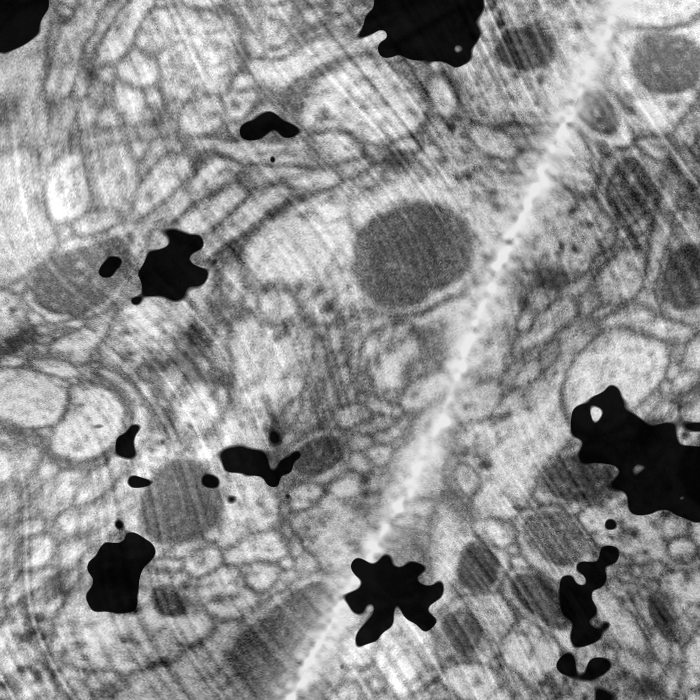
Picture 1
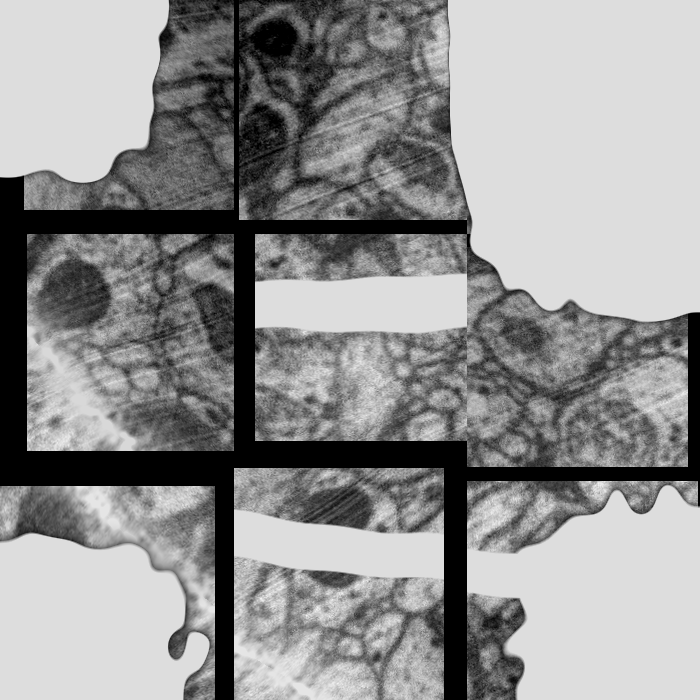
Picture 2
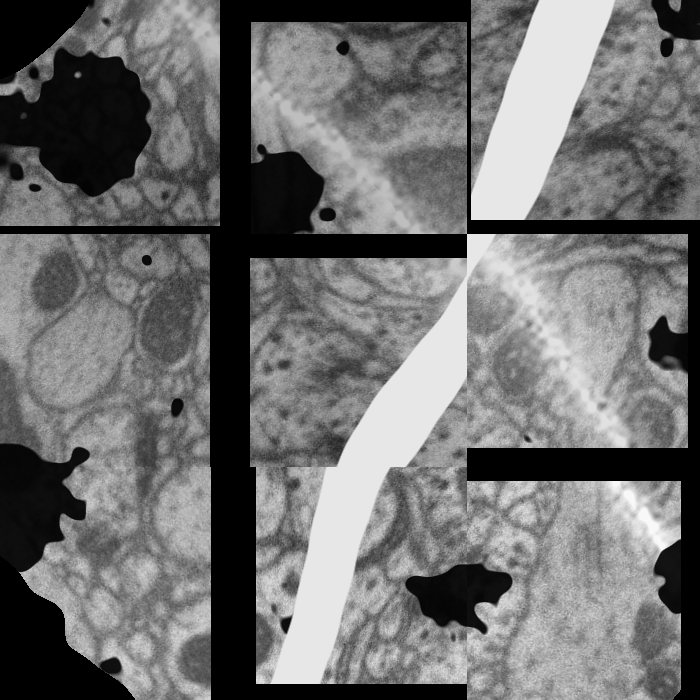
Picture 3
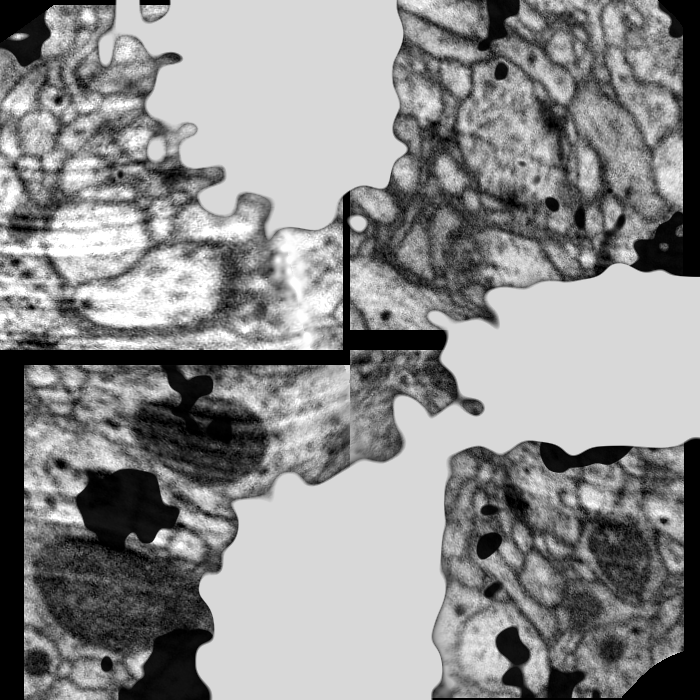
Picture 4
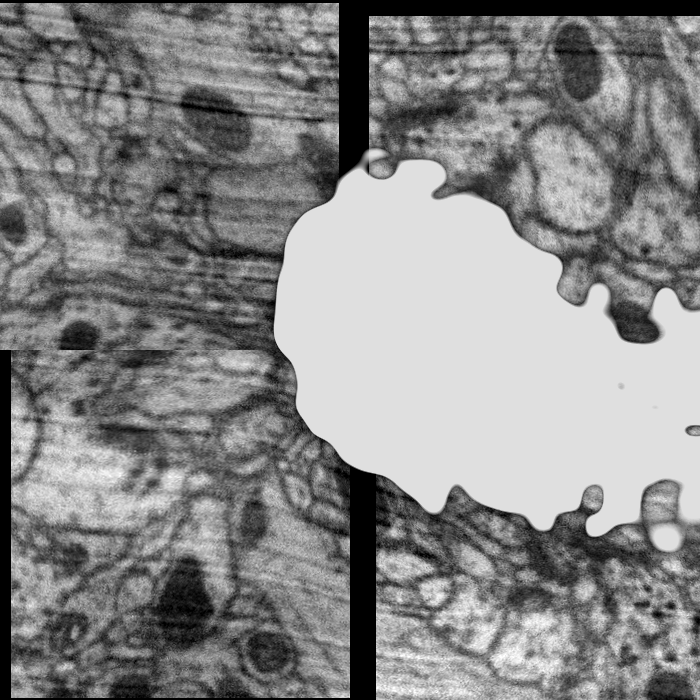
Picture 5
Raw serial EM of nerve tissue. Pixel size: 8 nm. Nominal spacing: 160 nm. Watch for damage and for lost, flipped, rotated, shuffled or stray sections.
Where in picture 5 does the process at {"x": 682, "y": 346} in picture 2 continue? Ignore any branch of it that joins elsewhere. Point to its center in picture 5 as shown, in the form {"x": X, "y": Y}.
{"x": 461, "y": 141}

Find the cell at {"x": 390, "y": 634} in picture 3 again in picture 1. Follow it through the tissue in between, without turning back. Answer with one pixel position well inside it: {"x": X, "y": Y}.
{"x": 34, "y": 553}

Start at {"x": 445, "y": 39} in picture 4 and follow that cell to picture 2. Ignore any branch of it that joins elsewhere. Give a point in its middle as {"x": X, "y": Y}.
{"x": 173, "y": 100}

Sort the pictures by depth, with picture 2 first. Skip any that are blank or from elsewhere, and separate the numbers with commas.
2, 4, 1, 3, 5

